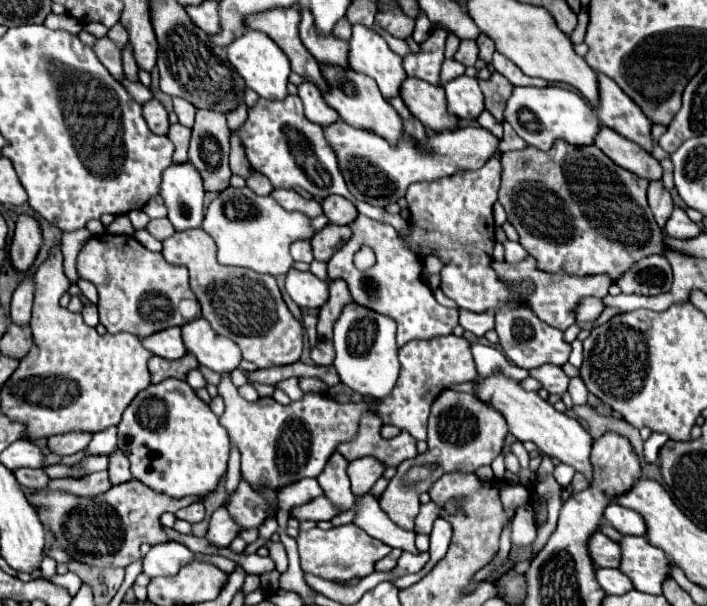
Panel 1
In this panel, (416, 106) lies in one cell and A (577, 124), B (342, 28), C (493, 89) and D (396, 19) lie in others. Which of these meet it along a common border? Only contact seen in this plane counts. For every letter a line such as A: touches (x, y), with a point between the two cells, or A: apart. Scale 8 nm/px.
A: apart
B: apart
C: apart
D: apart

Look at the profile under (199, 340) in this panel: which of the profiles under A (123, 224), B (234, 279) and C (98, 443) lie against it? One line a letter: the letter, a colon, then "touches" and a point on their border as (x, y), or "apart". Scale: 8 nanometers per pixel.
A: apart
B: touches (223, 336)
C: apart

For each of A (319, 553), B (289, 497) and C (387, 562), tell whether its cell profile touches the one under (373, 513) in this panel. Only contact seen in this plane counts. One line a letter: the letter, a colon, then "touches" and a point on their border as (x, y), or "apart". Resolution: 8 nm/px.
A: touches (371, 536)
B: apart
C: touches (397, 548)

